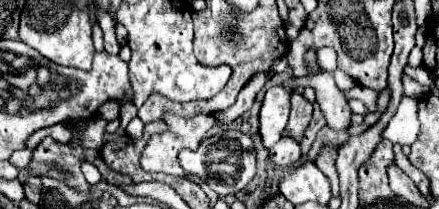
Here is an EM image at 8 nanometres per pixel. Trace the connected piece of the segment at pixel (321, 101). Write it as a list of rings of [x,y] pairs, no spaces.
[[[319,72],[315,76],[309,76],[303,80],[301,86],[311,86],[315,90],[317,104],[321,106],[321,112],[325,114],[329,128],[341,130],[349,126],[351,110],[343,92],[337,88],[331,72]]]

